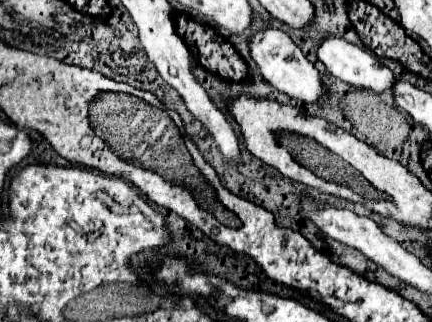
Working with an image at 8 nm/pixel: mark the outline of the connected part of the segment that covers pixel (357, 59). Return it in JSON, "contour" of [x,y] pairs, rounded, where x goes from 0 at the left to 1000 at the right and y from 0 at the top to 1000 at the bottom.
{"contour":[[[757,109],[748,121],[748,134],[734,146],[729,171],[734,171],[734,183],[743,183],[743,196],[752,202],[752,214],[771,239],[780,239],[780,245],[789,245],[789,252],[799,252],[799,258],[808,258],[817,270],[859,276],[868,289],[887,289],[887,283],[905,283],[910,276],[910,252],[914,252],[910,220],[896,214],[863,165],[854,165],[854,158],[845,158],[845,152],[808,134],[808,127],[799,127],[794,115]]]}

